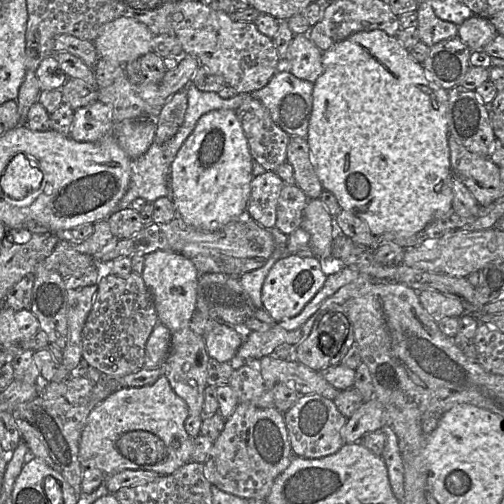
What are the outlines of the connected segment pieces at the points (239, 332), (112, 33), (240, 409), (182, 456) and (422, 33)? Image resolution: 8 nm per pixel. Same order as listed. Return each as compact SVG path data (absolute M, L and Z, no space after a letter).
M219 323L203 337L209 357L218 362L232 361L236 357L244 336L250 332L245 325L230 326Z
M120 17L103 26L93 41L100 58L124 65L151 51L154 35L134 19Z
M240 402L206 457L205 474L211 484L224 492L265 500L292 456L283 413L276 407L259 408Z
M161 375L152 385L122 387L96 405L88 415L79 444L79 460L93 460L105 475L124 470L148 470L171 475L192 461L193 438L185 429L187 403Z
M419 1L416 13L420 41L429 48L440 41L457 36L458 25L438 18L428 3Z

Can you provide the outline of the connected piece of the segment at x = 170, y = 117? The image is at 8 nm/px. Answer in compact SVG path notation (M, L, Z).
M181 89L165 103L157 118L154 142L163 144L171 139L184 121L187 109L187 92Z

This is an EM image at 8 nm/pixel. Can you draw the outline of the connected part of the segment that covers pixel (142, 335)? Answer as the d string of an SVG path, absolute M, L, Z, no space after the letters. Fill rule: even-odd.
M132 271L127 277L113 274L101 277L91 311L82 330L82 359L91 367L111 377L135 373L144 367L146 343L158 322L152 294L141 274Z

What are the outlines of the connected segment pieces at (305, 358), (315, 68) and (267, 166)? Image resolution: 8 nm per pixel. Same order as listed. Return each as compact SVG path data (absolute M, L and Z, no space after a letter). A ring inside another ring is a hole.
M329 310L322 311L315 319L311 332L305 340L296 345L296 361L306 367L320 371L329 366L339 365L344 355L338 352L335 356L328 356L320 349L319 323Z
M296 34L282 61L282 69L297 78L314 83L322 72L322 51L308 38L307 34Z
M247 96L235 110L248 142L249 151L266 171L276 169L287 161L290 135L273 122L263 104Z

